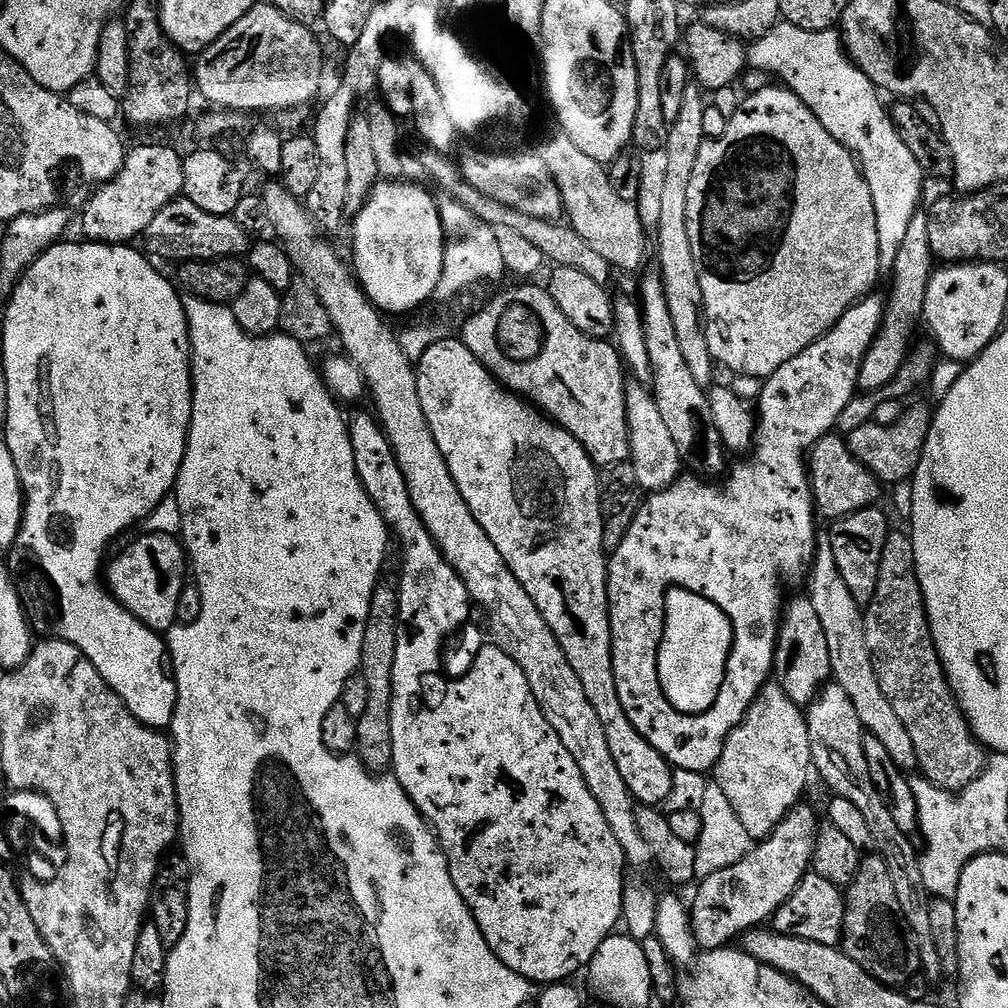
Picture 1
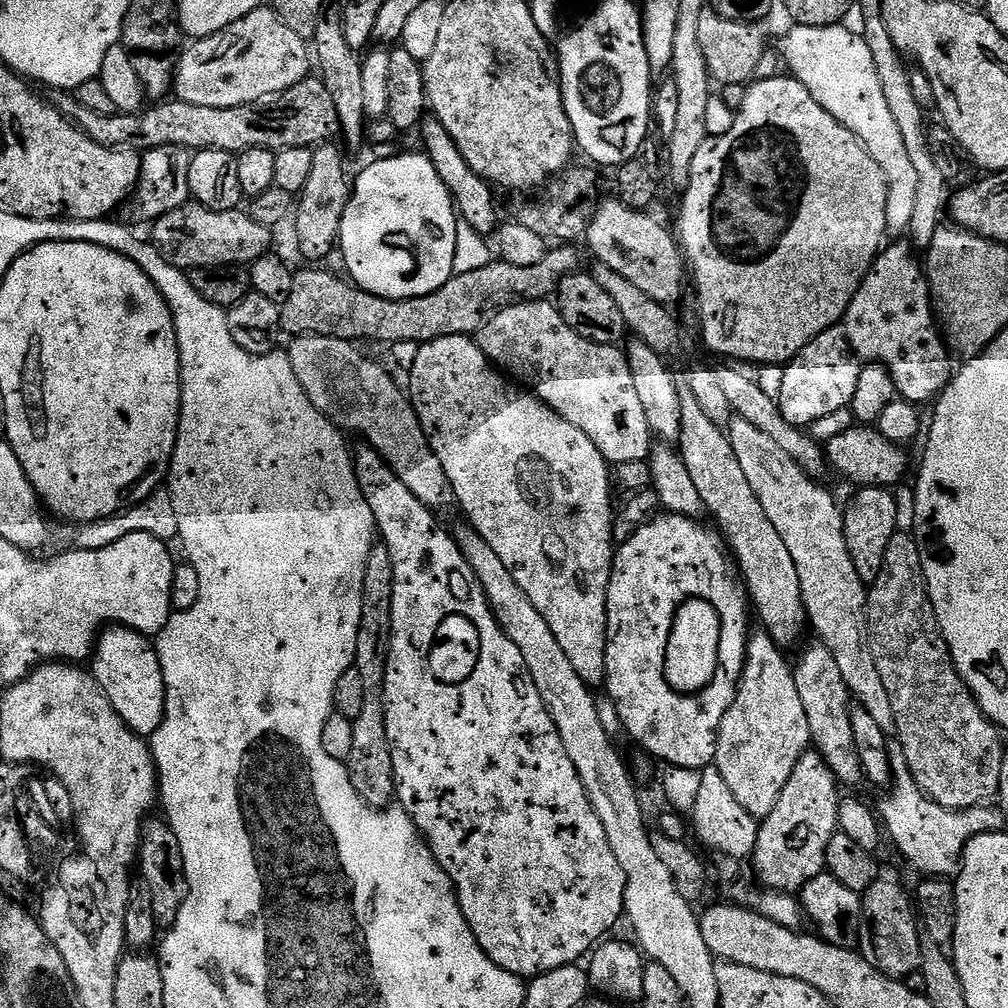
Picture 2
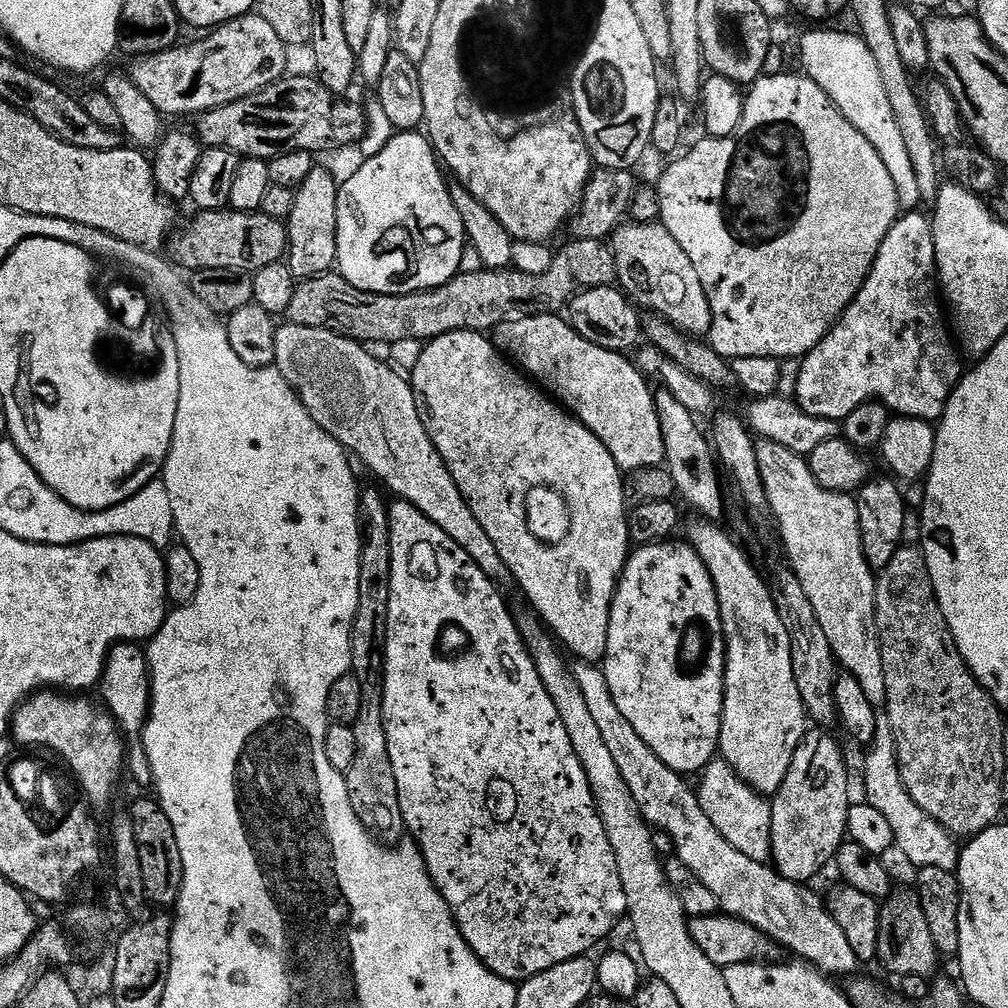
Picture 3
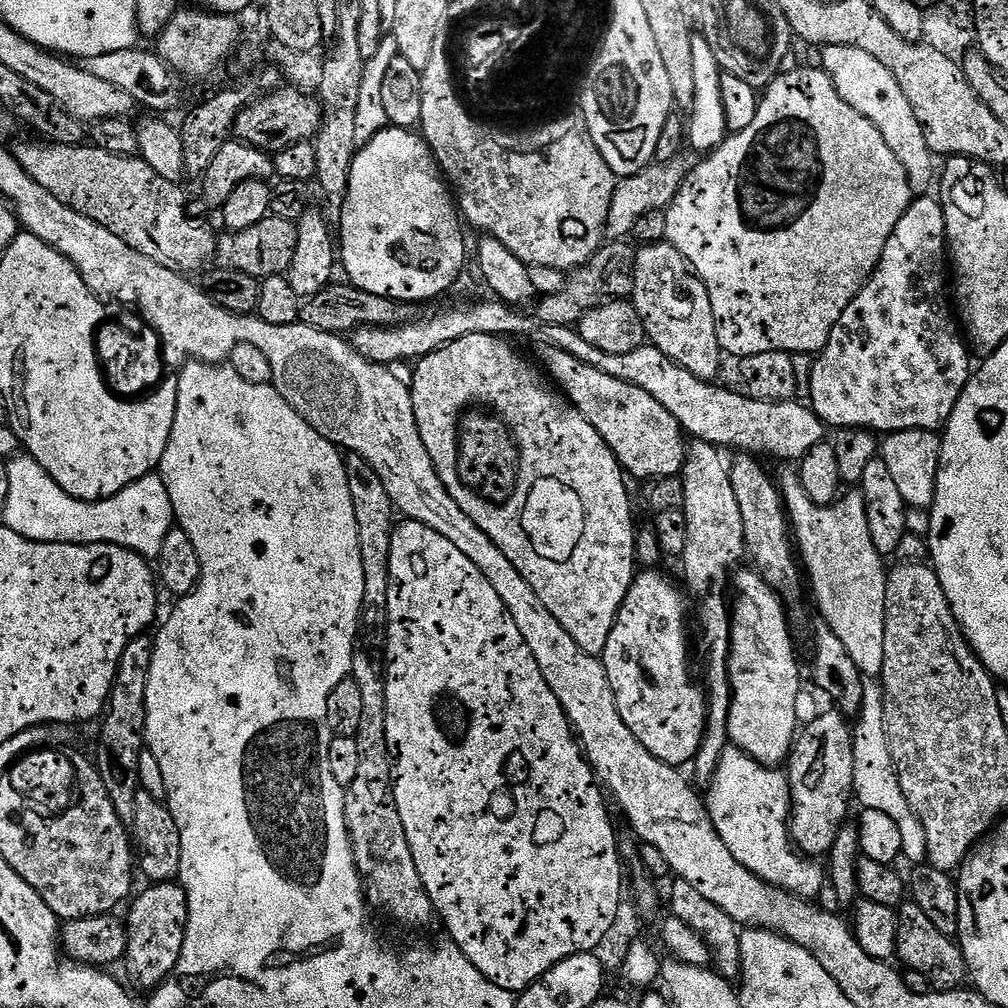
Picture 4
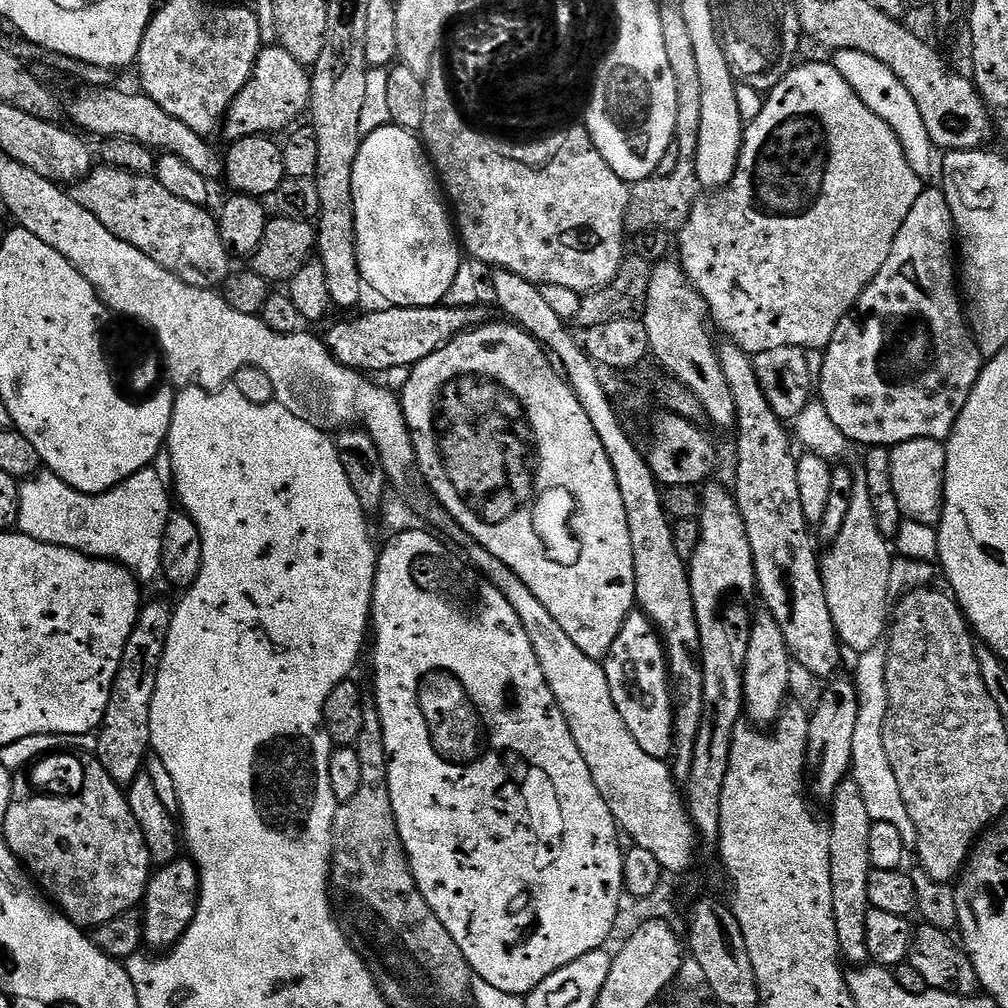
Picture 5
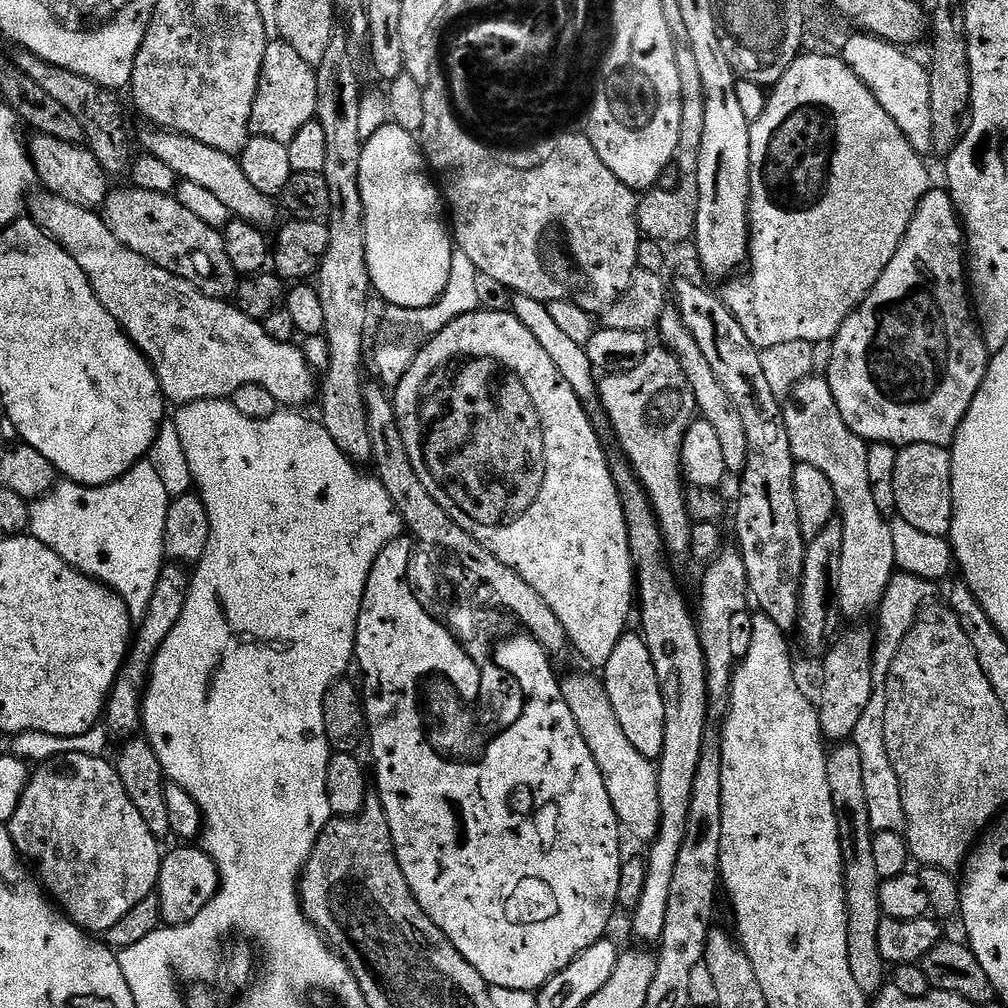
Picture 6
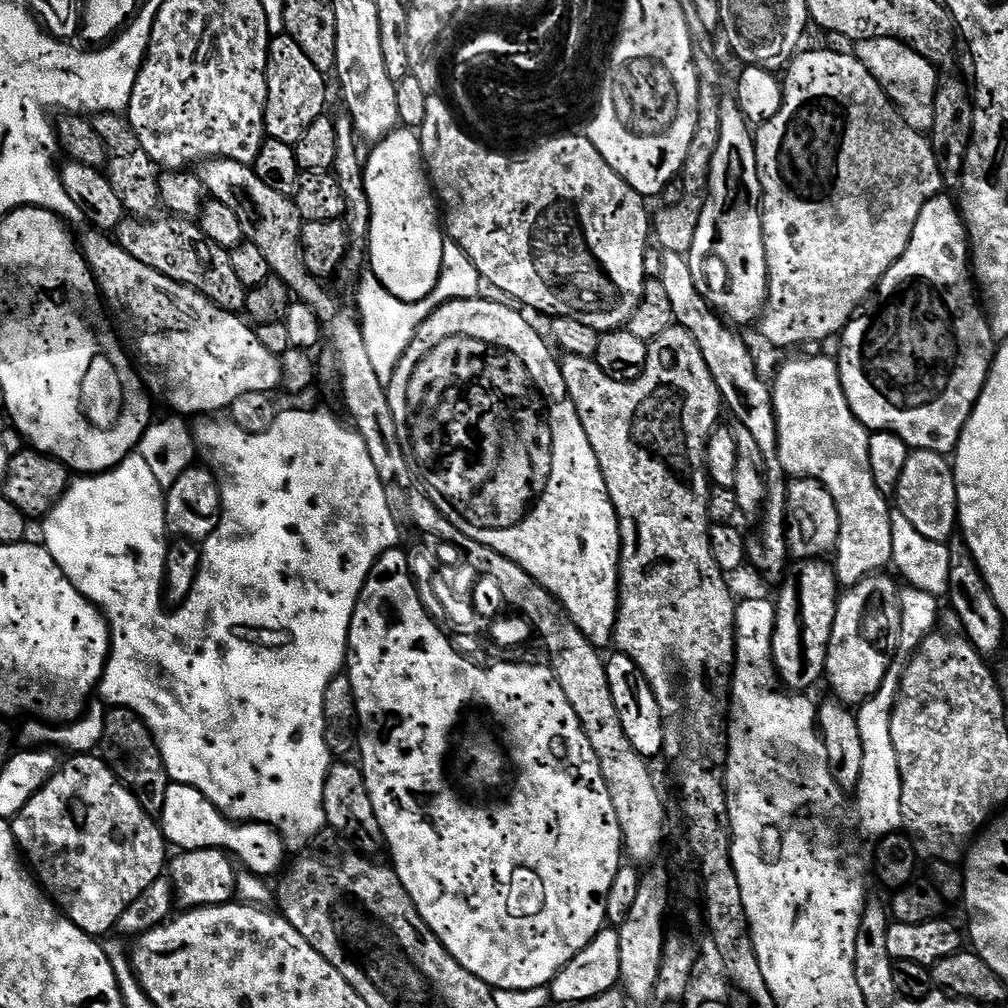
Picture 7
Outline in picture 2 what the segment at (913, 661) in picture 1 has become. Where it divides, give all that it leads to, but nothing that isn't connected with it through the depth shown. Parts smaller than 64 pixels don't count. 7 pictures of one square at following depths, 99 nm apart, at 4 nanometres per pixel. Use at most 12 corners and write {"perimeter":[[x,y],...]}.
{"perimeter":[[920,548],[868,593],[895,735],[935,804],[1000,791],[1002,732],[954,666]]}

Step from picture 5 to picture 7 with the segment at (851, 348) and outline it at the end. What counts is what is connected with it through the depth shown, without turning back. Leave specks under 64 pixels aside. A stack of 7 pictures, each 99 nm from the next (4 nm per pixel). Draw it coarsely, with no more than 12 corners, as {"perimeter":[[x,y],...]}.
{"perimeter":[[953,197],[838,340],[869,433],[955,453],[998,341]]}

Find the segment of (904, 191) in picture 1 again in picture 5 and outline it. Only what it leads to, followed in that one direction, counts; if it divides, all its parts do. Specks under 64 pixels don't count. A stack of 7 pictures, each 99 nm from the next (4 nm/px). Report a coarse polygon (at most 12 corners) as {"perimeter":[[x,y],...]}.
{"perimeter":[[858,50],[838,74],[894,130],[910,166],[932,172],[930,133],[894,70]]}

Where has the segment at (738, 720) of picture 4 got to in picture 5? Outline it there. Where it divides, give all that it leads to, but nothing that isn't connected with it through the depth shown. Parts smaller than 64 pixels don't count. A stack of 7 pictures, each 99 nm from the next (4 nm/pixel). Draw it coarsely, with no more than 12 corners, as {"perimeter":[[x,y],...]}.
{"perimeter":[[768,611],[752,624],[744,710],[772,726],[786,707],[793,661]]}

